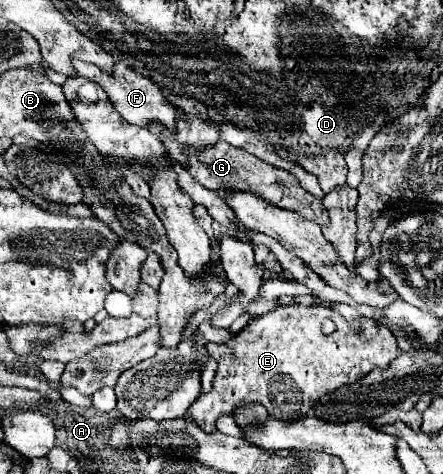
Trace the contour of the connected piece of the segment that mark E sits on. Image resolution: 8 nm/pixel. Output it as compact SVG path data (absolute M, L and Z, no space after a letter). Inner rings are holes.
M302 304L278 306L276 310L250 320L248 326L242 332L238 332L234 340L228 342L228 346L236 352L236 358L222 358L218 362L218 372L212 384L212 390L202 394L190 406L186 418L196 420L198 426L210 434L210 432L216 432L216 420L220 416L234 414L254 402L264 404L268 414L272 414L278 420L298 420L300 416L306 416L314 406L318 406L318 400L324 394L330 394L340 386L356 382L358 378L364 378L370 370L390 368L390 362L400 354L398 342L386 326L364 316L358 318L358 322L360 322L360 332L356 334L350 322L346 322L340 312L326 306L302 306ZM324 320L334 322L336 330L332 334L322 332Z

